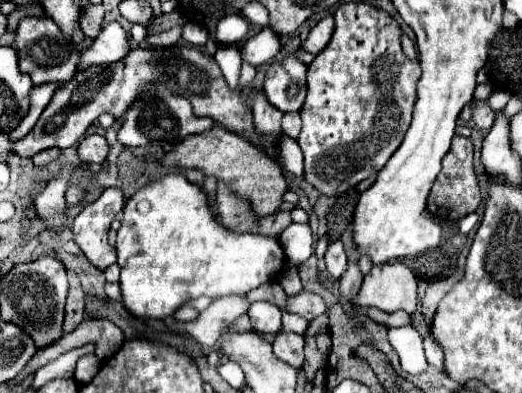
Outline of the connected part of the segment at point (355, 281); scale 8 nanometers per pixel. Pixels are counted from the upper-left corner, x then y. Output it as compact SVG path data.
M349 263L347 271L339 279L339 295L341 295L341 301L351 303L351 299L357 295L359 287L361 287L361 281L363 281L363 275L361 275L357 263Z

